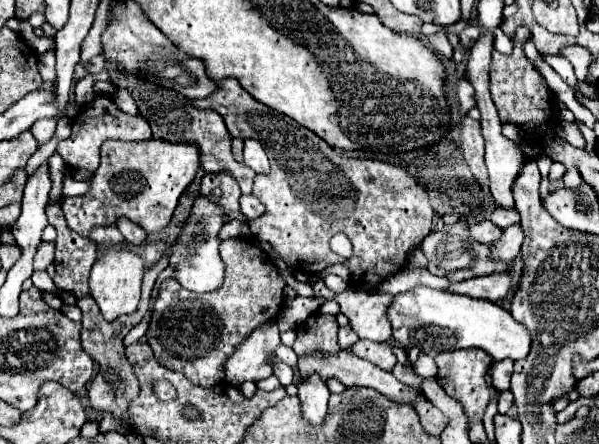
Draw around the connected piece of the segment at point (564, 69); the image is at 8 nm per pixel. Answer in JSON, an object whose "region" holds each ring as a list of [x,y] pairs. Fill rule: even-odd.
{"region":[[[544,57],[544,61],[574,89],[576,95],[582,95],[580,89],[578,89],[578,79],[574,75],[574,67],[572,67],[572,63],[566,57]]]}

